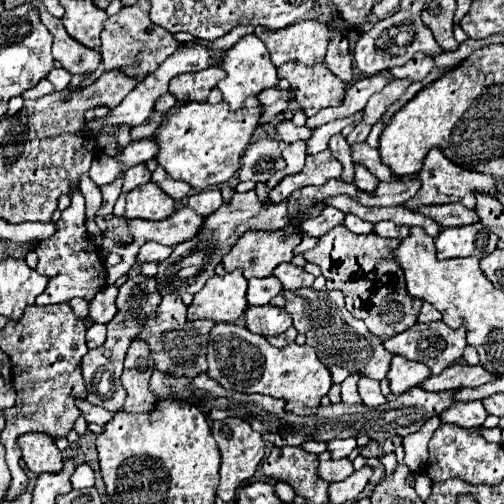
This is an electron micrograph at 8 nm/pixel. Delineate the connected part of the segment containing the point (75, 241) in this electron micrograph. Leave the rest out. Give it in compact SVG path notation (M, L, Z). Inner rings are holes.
M72 186L70 198L72 198L72 204L62 212L62 218L56 222L58 232L52 238L42 240L42 244L36 250L36 254L38 254L36 272L48 276L48 286L46 286L44 294L40 294L36 298L38 306L62 304L62 302L68 302L76 296L92 300L92 296L96 296L96 292L100 292L100 288L106 286L106 266L100 258L100 250L96 248L94 240L84 236L84 232L86 232L84 196L78 186Z

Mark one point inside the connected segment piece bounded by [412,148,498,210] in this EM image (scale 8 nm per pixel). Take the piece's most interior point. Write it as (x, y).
(443, 182)

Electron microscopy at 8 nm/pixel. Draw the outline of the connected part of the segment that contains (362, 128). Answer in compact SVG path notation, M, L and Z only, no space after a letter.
M366 122L356 124L356 126L354 126L354 130L348 134L348 144L354 144L354 142L364 142L364 140L368 138L370 130L372 130L372 124L366 124Z

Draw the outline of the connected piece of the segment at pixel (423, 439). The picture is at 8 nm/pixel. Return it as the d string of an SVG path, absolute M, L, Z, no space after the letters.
M434 416L430 420L426 420L418 432L404 438L404 448L406 448L404 462L408 464L408 468L412 472L424 470L424 464L428 460L428 440L438 430L438 426L440 426L440 418Z

